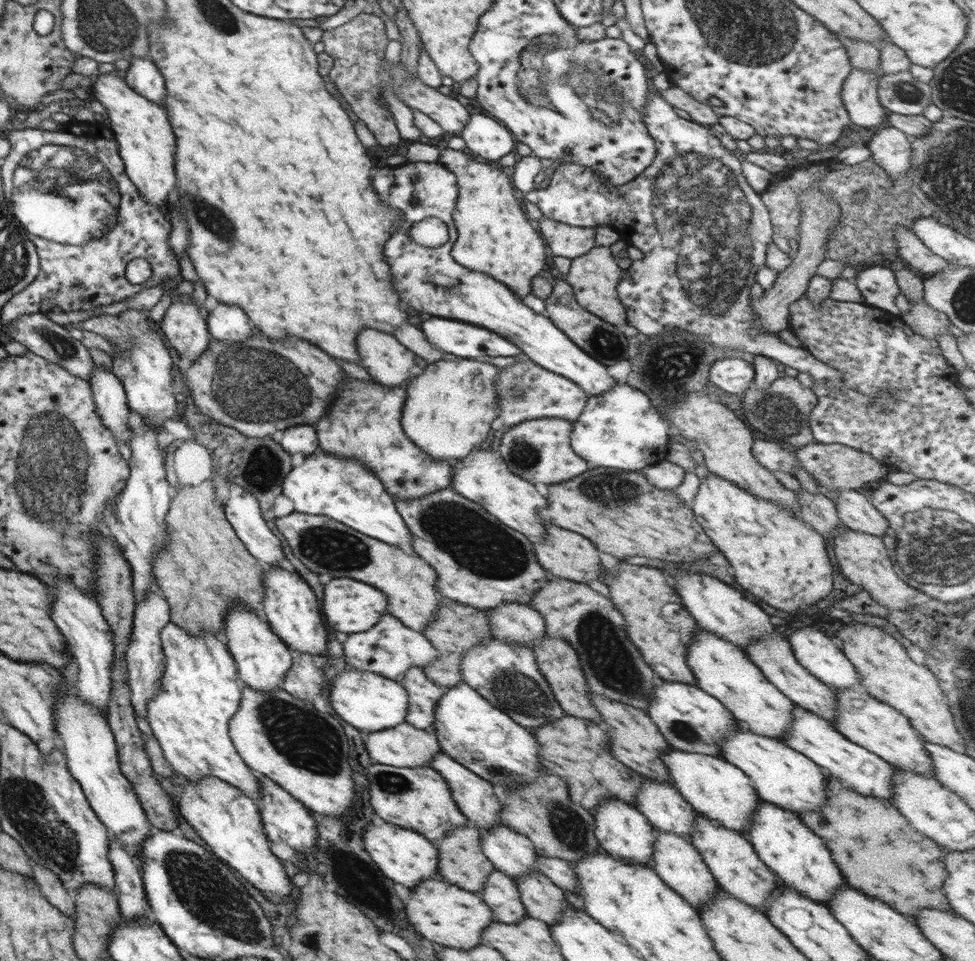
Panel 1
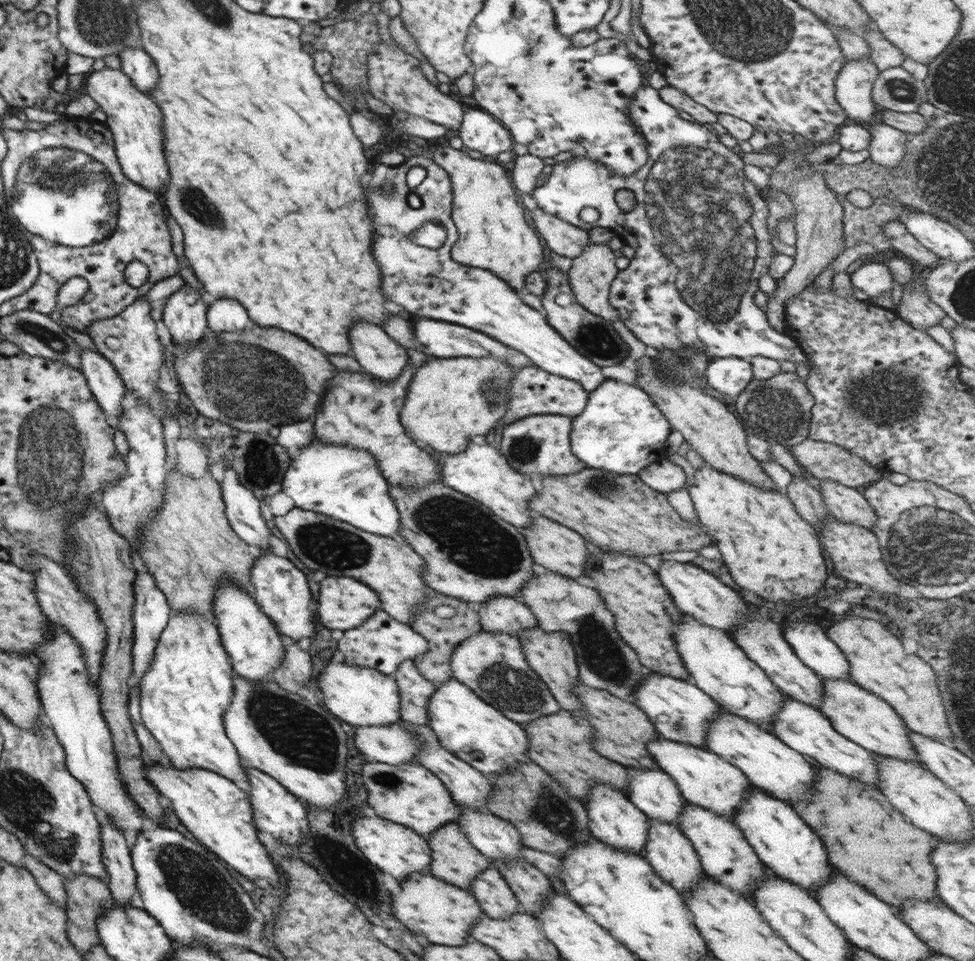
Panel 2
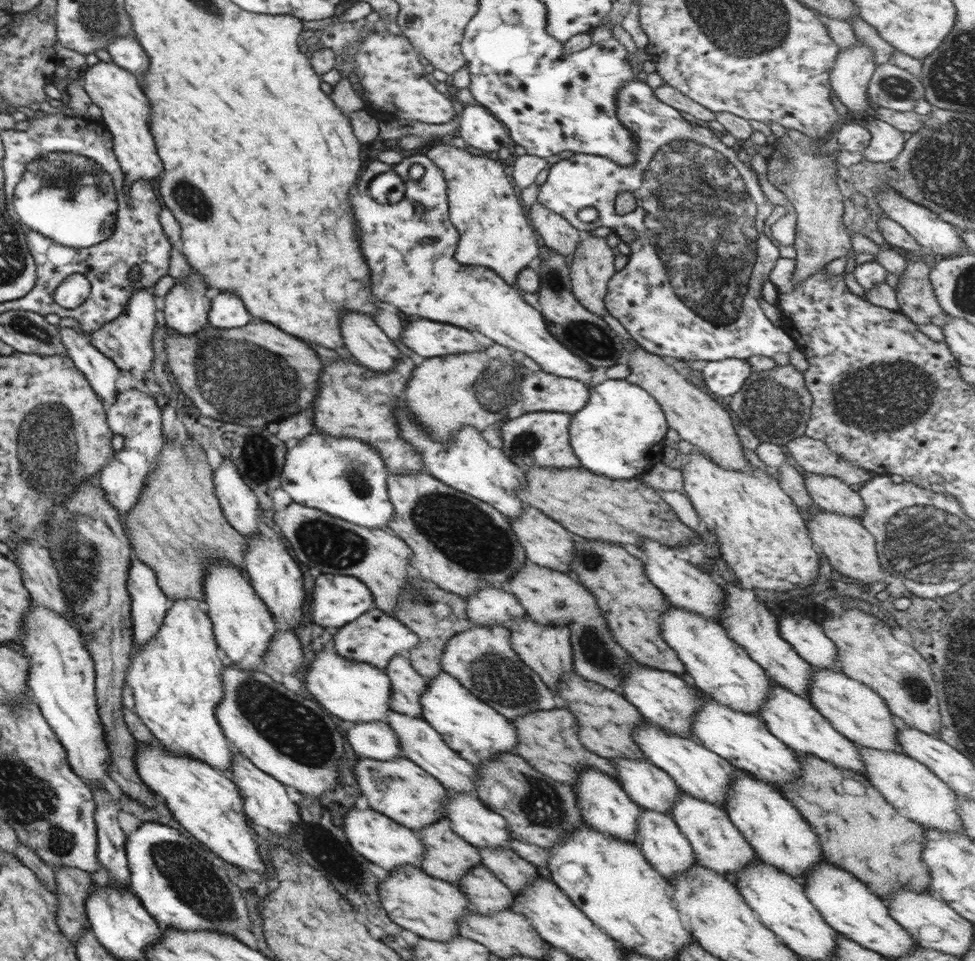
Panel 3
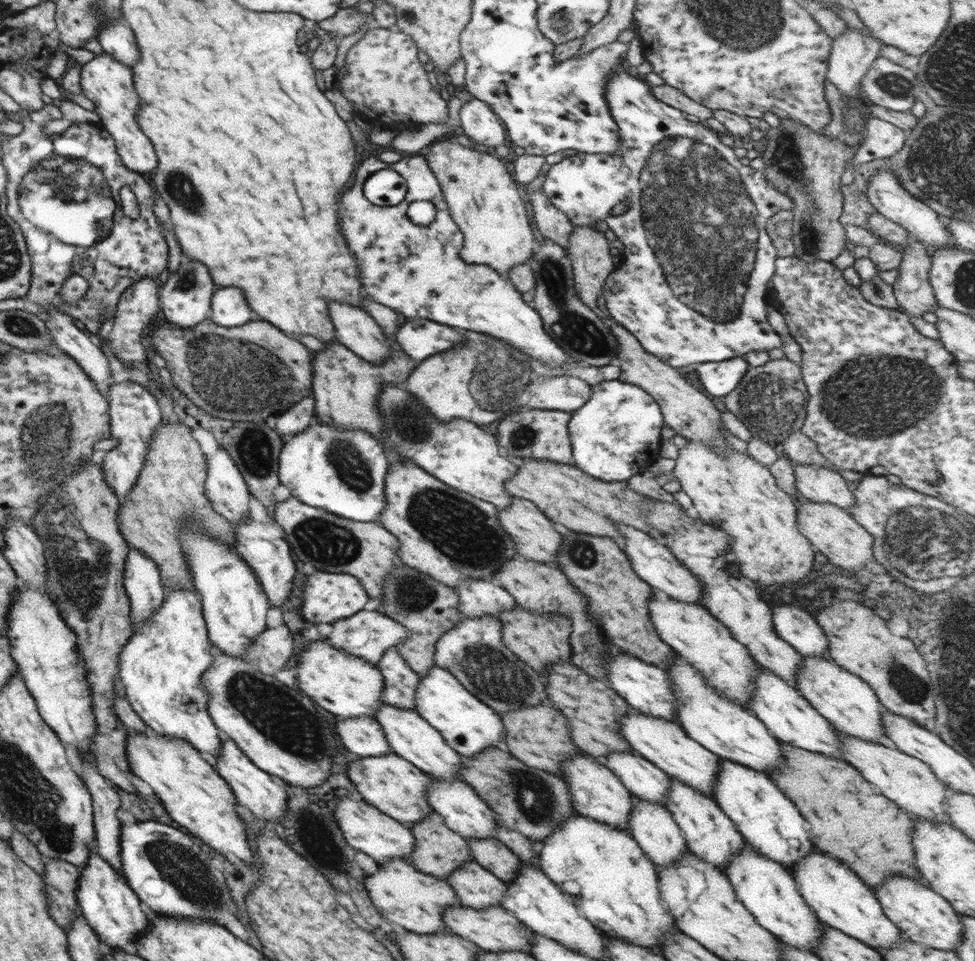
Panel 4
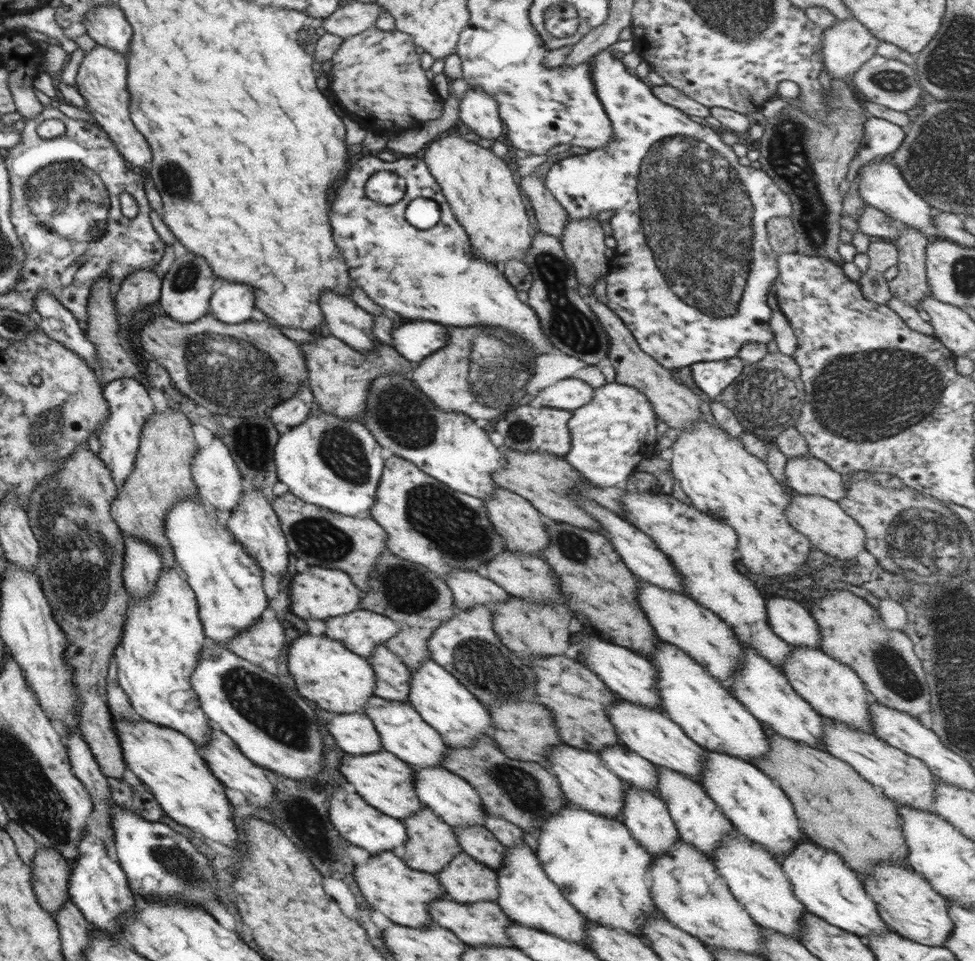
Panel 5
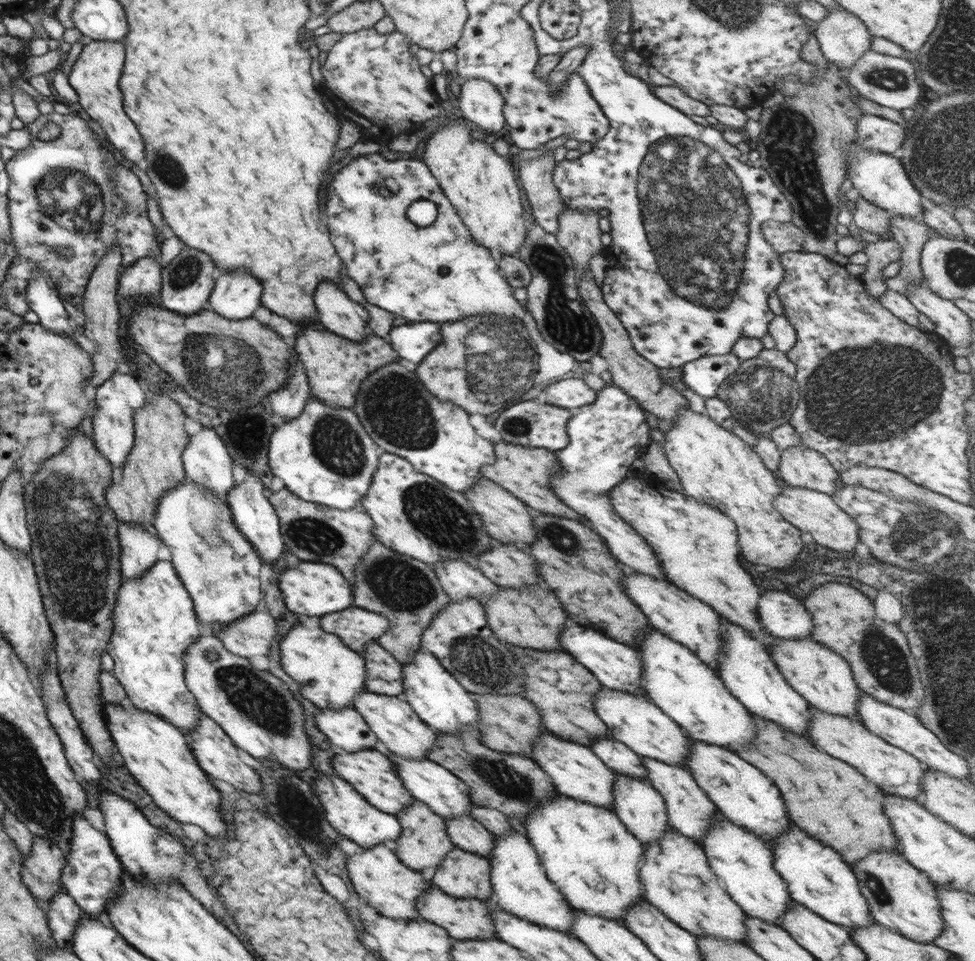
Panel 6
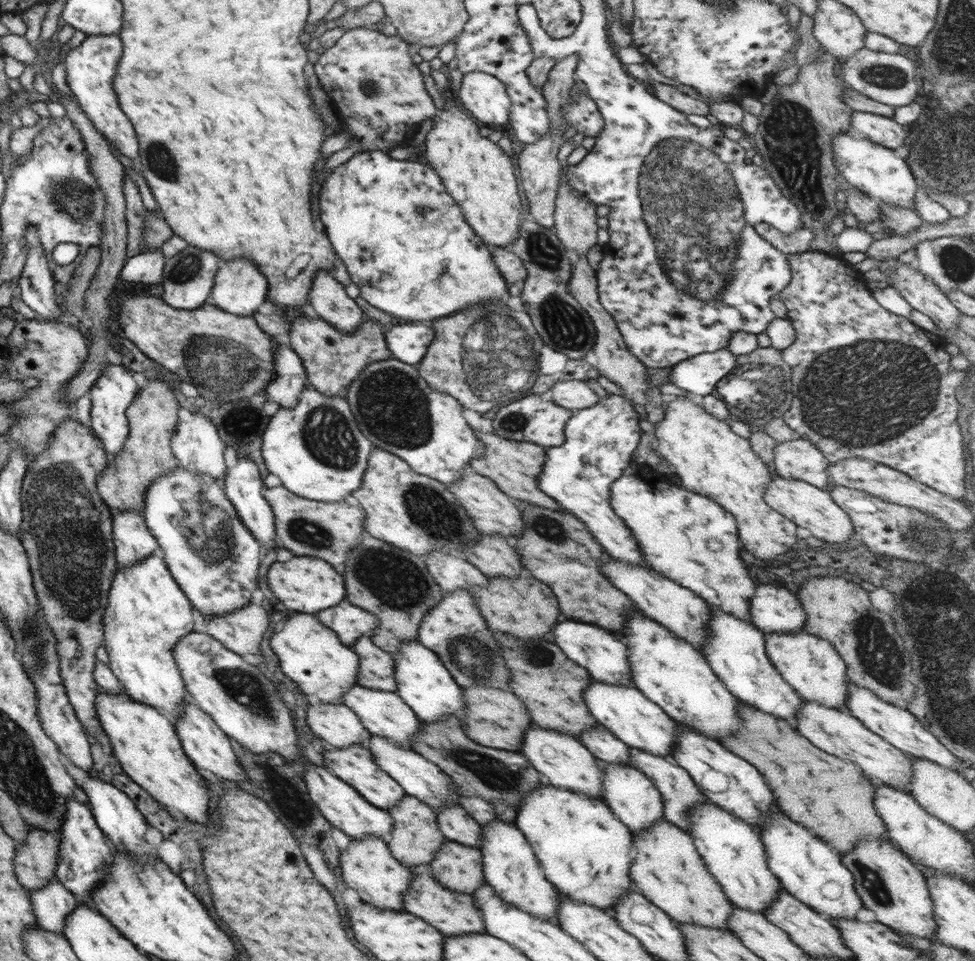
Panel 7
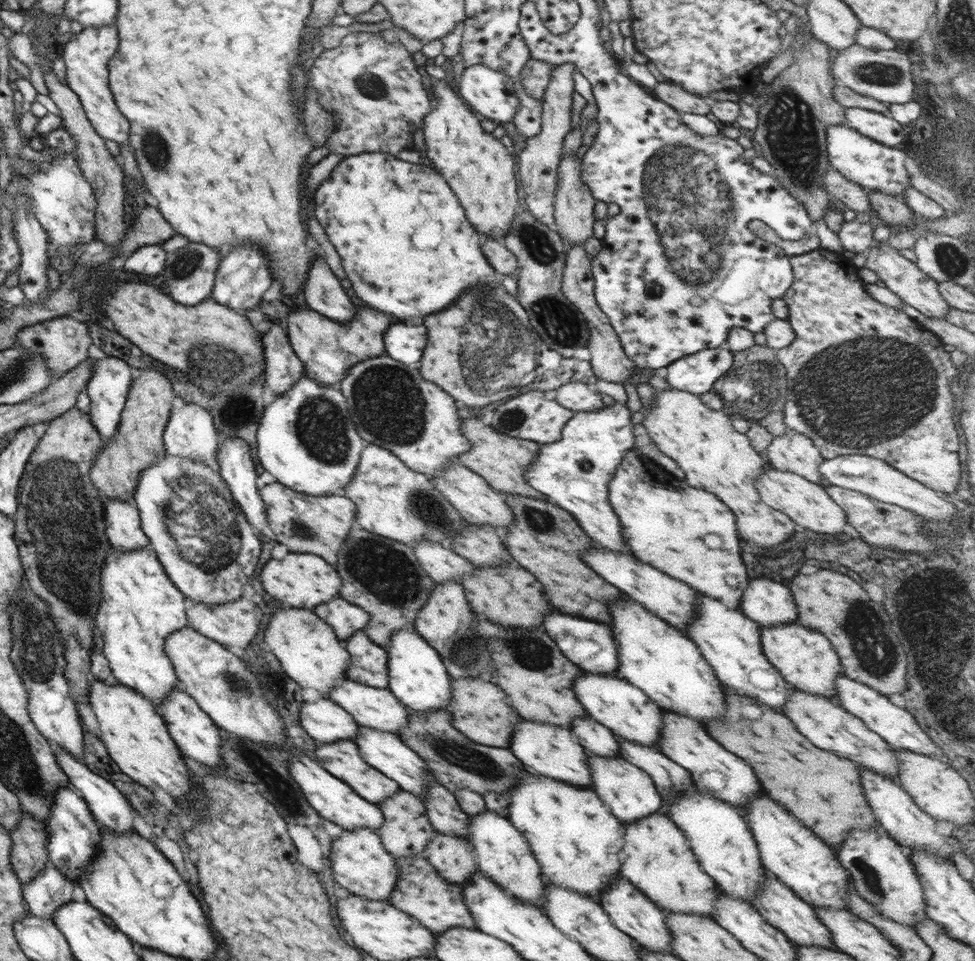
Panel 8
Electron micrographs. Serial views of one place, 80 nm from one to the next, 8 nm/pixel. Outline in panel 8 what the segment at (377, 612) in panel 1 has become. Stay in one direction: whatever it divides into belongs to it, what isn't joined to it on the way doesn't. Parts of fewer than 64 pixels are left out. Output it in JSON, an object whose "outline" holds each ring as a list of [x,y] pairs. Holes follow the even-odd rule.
{"outline":[[[288,554],[282,560],[268,560],[260,572],[262,586],[272,598],[285,606],[313,610],[314,607],[340,597],[340,575],[328,561],[313,554]]]}

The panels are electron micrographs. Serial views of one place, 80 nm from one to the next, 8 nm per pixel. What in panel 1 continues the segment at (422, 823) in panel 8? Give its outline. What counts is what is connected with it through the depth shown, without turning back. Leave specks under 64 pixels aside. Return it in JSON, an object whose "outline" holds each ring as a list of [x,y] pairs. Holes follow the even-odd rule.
{"outline":[[[476,826],[456,827],[448,831],[434,844],[440,850],[440,878],[450,885],[463,889],[467,892],[478,894],[486,886],[486,880],[491,872],[495,870],[494,865],[482,852],[480,846],[480,831]]]}

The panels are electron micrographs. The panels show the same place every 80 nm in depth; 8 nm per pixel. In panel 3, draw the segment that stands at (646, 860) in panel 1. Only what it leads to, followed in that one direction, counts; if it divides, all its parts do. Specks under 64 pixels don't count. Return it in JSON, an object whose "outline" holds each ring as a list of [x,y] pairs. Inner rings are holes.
{"outline":[[[586,767],[579,774],[577,788],[574,788],[574,791],[584,823],[605,835],[622,839],[623,842],[638,843],[638,820],[642,807],[628,796],[618,780],[601,770]]]}

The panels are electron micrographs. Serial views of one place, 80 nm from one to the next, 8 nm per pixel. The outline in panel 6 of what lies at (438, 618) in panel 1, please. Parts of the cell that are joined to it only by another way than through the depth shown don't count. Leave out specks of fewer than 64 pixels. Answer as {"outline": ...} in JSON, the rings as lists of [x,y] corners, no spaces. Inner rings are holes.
{"outline":[[[377,540],[364,553],[364,560],[356,564],[354,570],[353,605],[380,613],[388,619],[389,627],[377,638],[377,643],[385,648],[396,660],[404,664],[411,661],[413,654],[419,651],[421,636],[431,620],[451,601],[439,583],[431,565],[421,560],[386,547]]]}

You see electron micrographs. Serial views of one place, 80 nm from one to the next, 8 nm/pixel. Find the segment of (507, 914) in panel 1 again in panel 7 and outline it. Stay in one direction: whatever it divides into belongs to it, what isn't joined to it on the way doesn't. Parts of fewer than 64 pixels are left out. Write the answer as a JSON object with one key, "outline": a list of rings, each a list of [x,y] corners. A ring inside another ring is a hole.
{"outline":[[[446,839],[435,852],[431,867],[432,877],[450,892],[472,895],[486,884],[481,852],[476,847]]]}

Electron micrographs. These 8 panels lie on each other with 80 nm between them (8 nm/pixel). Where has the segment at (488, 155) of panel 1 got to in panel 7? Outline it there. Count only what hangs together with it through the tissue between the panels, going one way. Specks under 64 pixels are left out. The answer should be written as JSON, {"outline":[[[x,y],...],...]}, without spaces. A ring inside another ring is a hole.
{"outline":[[[480,71],[465,74],[455,93],[474,120],[490,127],[509,121],[511,100],[505,84],[495,76]]]}

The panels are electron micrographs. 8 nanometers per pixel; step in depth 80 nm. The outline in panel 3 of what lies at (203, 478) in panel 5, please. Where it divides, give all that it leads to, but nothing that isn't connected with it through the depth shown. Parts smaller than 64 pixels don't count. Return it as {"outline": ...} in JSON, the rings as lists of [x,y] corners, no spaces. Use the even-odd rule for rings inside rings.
{"outline":[[[222,460],[220,468],[214,470],[212,481],[214,483],[215,495],[218,498],[223,515],[226,520],[240,535],[248,538],[260,534],[258,530],[258,521],[256,520],[256,509],[259,508],[259,502],[254,491],[244,482],[236,469],[236,466],[230,460]]]}

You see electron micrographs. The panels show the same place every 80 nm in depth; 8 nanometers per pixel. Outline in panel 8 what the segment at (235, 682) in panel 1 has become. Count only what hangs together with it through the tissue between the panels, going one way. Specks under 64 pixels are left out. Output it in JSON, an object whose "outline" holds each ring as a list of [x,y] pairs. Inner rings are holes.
{"outline":[[[144,547],[133,551],[109,550],[100,573],[101,603],[95,614],[95,625],[103,634],[103,654],[108,659],[112,675],[122,684],[133,688],[153,703],[161,703],[174,687],[182,684],[168,655],[164,652],[165,638],[175,630],[188,627],[185,613],[185,596],[169,579],[157,554],[152,548]]]}

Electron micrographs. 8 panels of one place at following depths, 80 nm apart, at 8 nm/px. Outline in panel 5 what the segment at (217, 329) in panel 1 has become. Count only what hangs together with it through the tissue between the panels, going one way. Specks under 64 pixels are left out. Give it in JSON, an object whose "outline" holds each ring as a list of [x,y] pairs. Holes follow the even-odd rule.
{"outline":[[[220,279],[209,300],[211,313],[226,324],[238,324],[252,318],[254,292],[252,286]]]}

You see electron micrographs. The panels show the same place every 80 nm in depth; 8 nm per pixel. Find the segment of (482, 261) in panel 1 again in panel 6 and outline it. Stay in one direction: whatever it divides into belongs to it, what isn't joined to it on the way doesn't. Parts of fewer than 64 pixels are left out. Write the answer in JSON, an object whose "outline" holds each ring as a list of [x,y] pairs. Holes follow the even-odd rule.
{"outline":[[[464,119],[440,127],[438,132],[428,137],[422,160],[436,176],[474,240],[489,248],[496,258],[500,255],[515,256],[526,238],[529,224],[522,217],[522,194],[512,164],[498,155],[492,144],[473,139],[470,134]]]}

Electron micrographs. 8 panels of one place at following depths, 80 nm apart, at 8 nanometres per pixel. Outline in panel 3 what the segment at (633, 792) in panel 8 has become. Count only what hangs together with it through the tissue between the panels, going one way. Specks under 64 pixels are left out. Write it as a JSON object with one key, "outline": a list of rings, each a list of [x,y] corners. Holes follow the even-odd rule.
{"outline":[[[642,808],[638,825],[638,845],[645,859],[668,881],[670,878],[676,880],[676,876],[686,876],[688,868],[697,862],[696,855],[690,841],[680,832],[673,817],[670,814]]]}

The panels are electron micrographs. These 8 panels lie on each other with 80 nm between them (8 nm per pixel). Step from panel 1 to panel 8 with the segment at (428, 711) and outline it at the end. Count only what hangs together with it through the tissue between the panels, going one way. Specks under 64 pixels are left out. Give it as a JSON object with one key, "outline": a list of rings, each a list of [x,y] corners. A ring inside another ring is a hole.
{"outline":[[[365,631],[352,633],[343,642],[349,652],[349,665],[346,675],[353,682],[374,688],[389,688],[388,653],[380,645],[369,639]]]}

